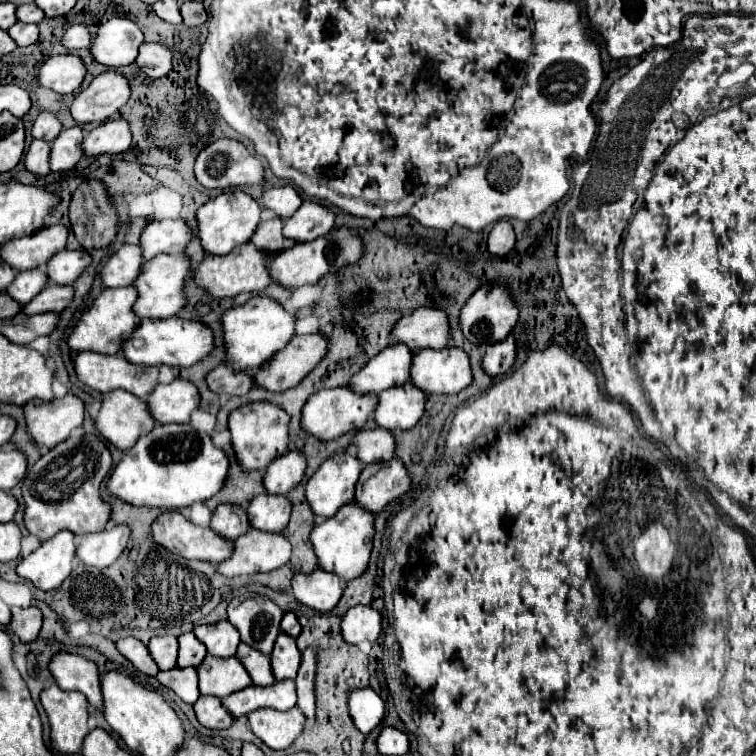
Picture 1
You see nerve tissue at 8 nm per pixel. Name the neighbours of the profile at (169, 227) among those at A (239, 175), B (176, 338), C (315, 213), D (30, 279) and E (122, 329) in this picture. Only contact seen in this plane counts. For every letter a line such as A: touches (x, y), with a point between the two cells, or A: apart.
A: apart
B: apart
C: apart
D: apart
E: apart

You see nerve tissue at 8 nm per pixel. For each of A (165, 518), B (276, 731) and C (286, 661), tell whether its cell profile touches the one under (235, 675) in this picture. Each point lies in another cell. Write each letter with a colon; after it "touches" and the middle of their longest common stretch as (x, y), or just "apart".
A: apart
B: apart
C: apart

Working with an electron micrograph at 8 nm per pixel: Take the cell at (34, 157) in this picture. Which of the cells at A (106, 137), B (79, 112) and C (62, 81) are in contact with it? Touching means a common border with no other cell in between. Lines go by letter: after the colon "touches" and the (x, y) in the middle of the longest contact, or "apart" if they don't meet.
A: apart
B: apart
C: apart

